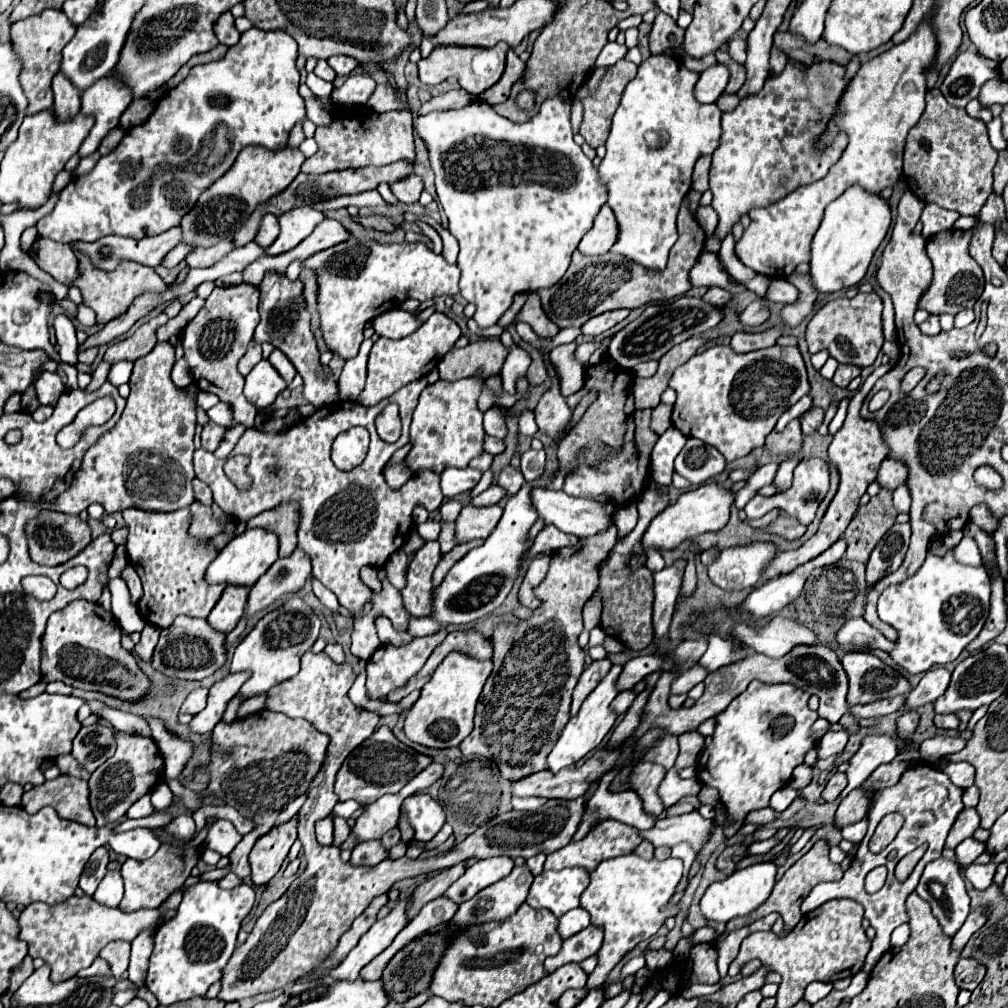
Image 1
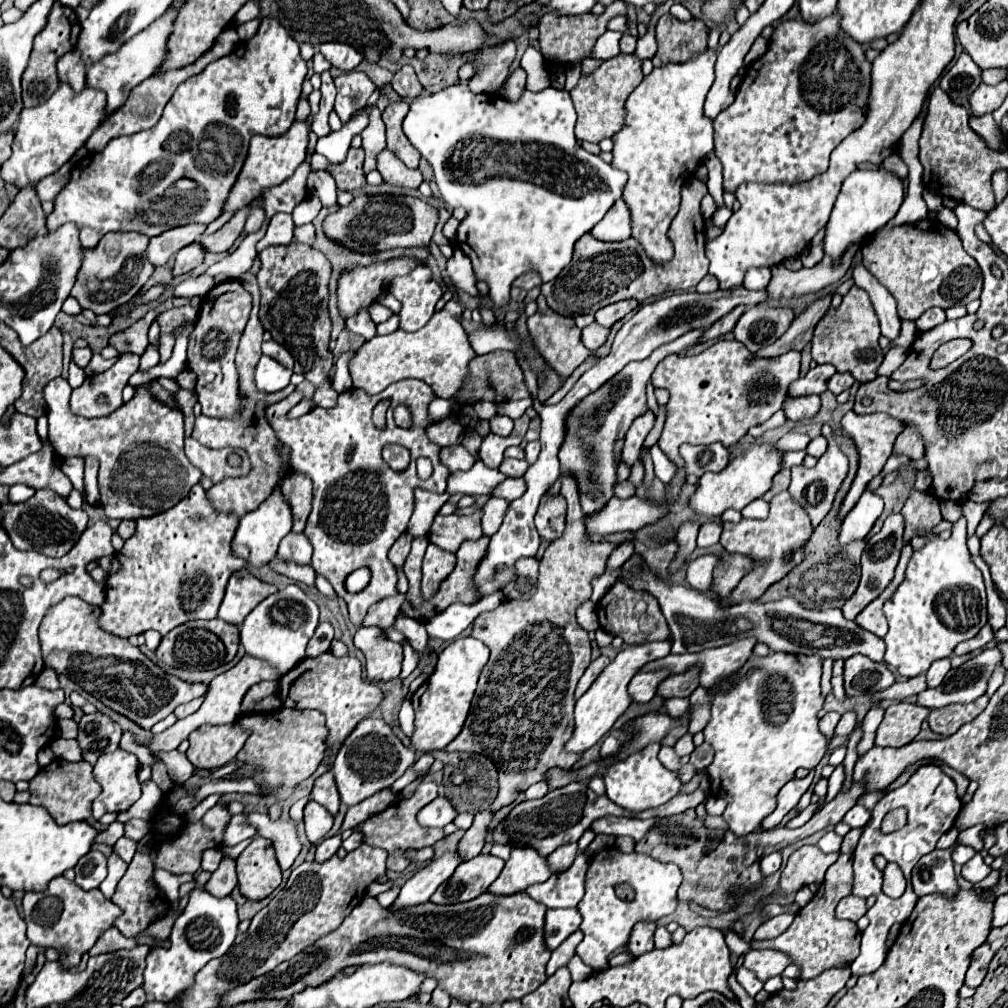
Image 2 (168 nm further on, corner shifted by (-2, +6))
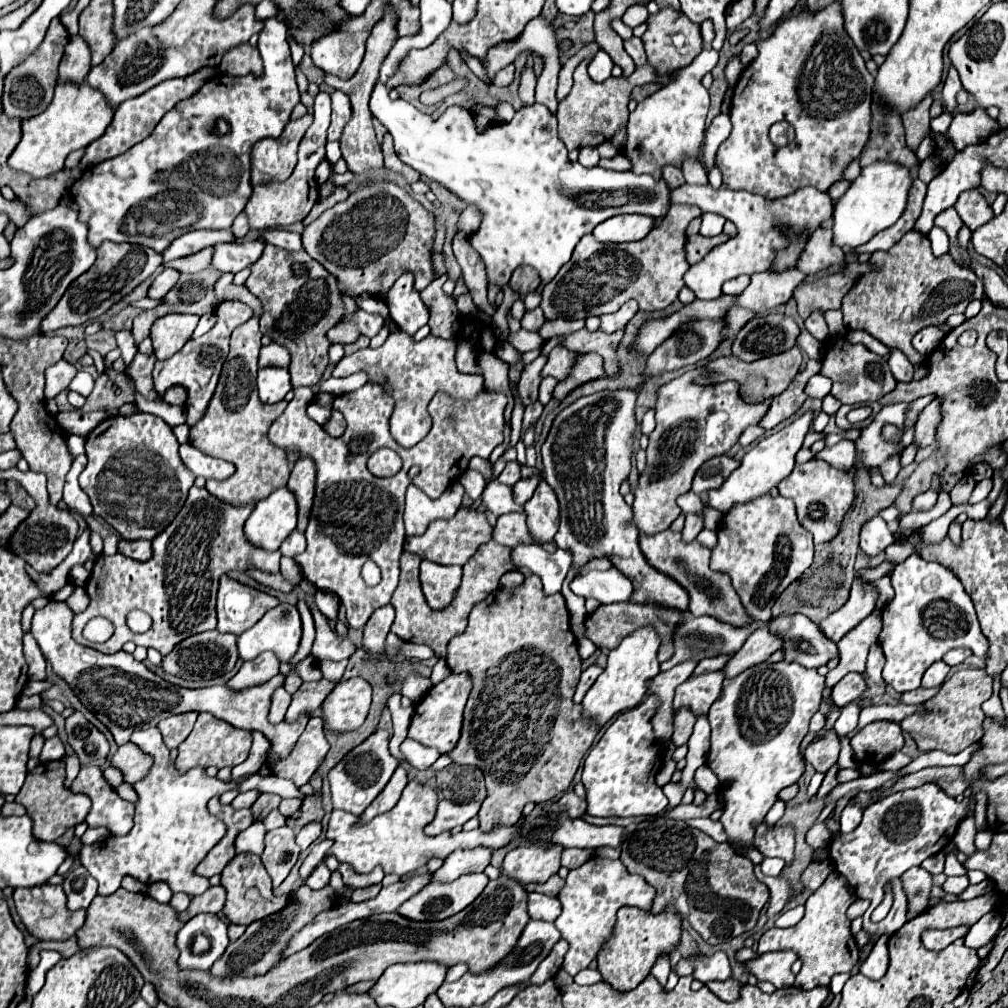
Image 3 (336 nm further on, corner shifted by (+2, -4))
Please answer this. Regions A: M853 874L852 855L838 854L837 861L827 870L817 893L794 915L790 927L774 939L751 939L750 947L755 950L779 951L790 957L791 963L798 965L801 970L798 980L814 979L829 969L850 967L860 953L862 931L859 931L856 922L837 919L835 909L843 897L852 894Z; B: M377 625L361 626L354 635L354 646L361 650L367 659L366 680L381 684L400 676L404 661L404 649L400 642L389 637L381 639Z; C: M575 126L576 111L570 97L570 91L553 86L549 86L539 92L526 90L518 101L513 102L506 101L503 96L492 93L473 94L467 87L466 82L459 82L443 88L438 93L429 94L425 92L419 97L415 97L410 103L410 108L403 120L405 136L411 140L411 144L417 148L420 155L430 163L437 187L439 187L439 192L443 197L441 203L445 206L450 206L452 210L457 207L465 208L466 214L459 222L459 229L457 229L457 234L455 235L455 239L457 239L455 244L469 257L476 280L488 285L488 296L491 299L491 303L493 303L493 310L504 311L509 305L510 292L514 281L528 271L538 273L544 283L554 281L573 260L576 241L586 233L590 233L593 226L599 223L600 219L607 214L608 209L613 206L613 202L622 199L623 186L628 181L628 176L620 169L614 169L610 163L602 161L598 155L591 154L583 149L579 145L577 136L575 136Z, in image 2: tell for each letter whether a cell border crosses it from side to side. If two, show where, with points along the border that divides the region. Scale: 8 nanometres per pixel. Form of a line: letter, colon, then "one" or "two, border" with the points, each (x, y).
A: one
B: one
C: one

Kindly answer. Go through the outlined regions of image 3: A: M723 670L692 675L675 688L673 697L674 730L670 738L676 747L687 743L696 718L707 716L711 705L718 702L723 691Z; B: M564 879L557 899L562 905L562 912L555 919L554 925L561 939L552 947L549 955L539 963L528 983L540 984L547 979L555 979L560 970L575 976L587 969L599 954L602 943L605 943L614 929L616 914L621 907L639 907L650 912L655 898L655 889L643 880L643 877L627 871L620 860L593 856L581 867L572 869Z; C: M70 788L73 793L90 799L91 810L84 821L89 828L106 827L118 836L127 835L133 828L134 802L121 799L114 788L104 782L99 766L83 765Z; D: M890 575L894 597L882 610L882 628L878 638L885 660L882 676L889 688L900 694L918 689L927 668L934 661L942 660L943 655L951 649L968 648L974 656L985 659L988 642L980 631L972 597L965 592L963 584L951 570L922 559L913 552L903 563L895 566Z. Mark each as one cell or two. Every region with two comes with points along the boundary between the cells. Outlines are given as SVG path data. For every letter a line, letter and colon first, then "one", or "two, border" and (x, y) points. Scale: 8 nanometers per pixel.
A: two, border (677, 714), (680, 709), (685, 708), (696, 717)
B: two, border (562, 937), (567, 944), (566, 952), (562, 959), (562, 969)
C: one
D: one

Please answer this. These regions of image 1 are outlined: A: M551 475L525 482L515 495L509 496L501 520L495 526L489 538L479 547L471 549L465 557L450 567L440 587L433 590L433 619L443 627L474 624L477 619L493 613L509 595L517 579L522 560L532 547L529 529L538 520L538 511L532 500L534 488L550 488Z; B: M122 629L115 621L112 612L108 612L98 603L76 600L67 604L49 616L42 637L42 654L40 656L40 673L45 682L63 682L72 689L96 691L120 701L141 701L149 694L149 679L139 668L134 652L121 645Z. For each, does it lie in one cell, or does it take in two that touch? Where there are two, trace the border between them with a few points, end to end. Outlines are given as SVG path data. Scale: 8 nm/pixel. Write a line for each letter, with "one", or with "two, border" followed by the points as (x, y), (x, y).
A: one
B: one

